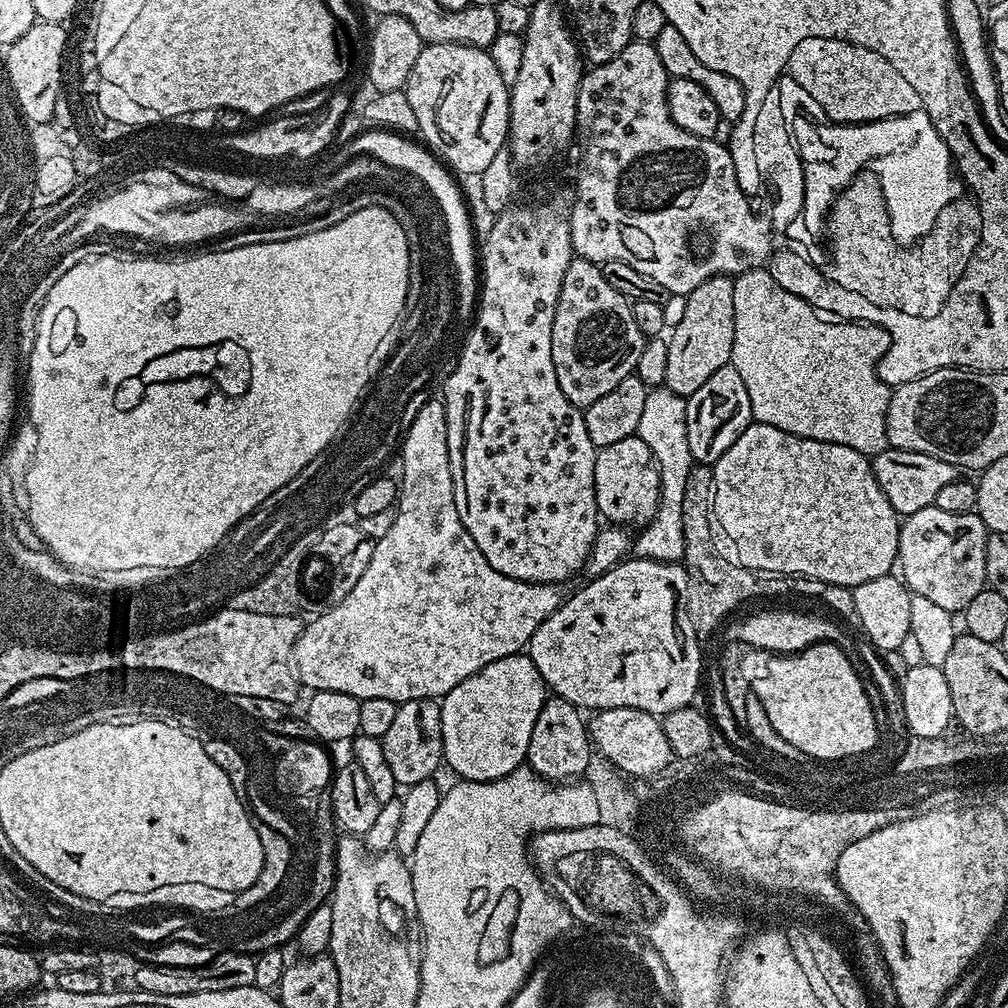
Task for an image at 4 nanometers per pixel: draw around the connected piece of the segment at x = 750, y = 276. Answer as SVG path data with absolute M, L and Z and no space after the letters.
M764 266L747 268L732 280L732 285L734 286L734 346L730 364L738 370L738 374L742 374L742 382L746 382L746 394L750 394L753 421L766 426L778 426L778 430L786 430L786 434L822 442L834 442L838 446L850 446L850 450L858 450L863 456L869 458L888 447L884 422L888 403L892 397L892 388L880 381L876 364L882 358L882 354L890 350L892 345L890 333L885 328L879 331L876 331L876 328L856 328L840 318L825 318L817 309L811 308L805 300L798 298L798 294L790 294L790 290L782 290L782 286L774 282L774 278Z

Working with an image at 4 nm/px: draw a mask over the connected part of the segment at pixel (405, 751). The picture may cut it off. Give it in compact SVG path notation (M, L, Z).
M411 700L399 705L394 723L382 737L386 750L386 763L394 774L397 785L411 786L423 780L433 779L435 767L444 759L442 742L442 714L436 700Z

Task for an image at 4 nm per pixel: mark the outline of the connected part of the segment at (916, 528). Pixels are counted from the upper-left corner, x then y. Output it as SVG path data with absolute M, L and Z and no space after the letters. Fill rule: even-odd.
M935 506L923 508L914 514L903 517L900 525L900 537L898 538L898 572L905 584L908 586L908 591L913 596L921 596L927 598L930 602L935 602L938 606L942 606L942 610L953 614L963 613L966 606L970 606L970 602L974 602L974 598L978 598L980 592L985 591L985 574L986 574L986 546L989 538L988 527L982 522L982 518L977 516L975 511L967 512L966 514L949 514L947 510L938 510Z

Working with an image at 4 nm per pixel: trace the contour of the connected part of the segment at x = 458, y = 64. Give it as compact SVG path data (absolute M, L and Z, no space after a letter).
M424 44L418 54L418 62L414 62L414 70L410 70L410 78L404 83L403 89L406 98L410 98L410 107L414 110L414 118L418 118L418 126L420 127L419 135L423 143L453 173L461 172L464 176L479 177L481 172L486 170L486 166L490 166L490 161L494 159L494 154L505 151L506 141L508 139L508 110L510 107L510 88L509 85L502 82L502 76L498 74L498 68L494 66L494 58L483 48L475 48L474 46L466 46L465 44Z

